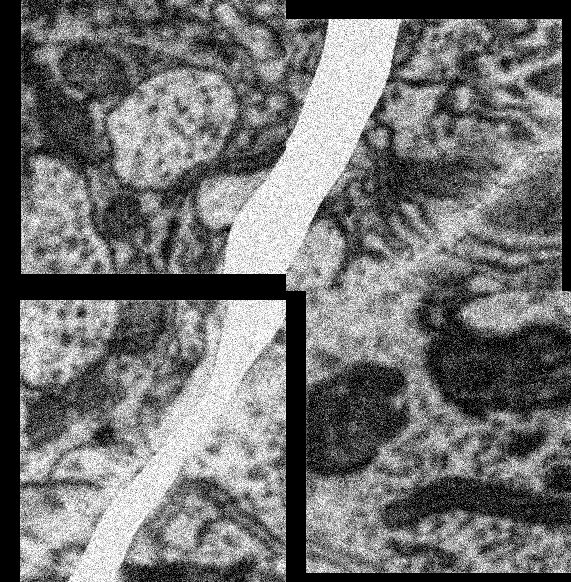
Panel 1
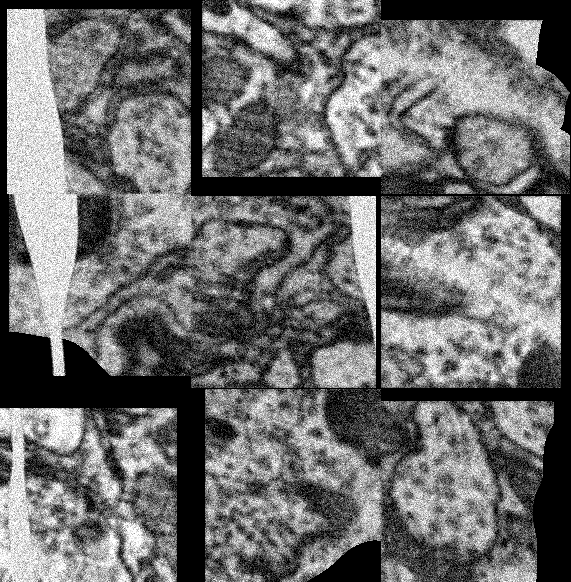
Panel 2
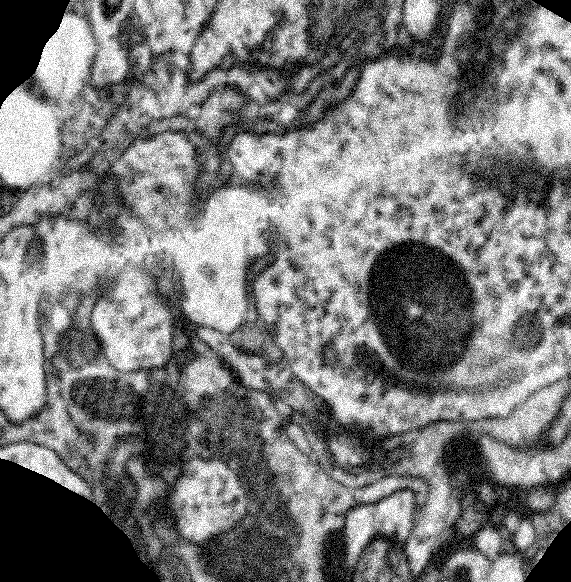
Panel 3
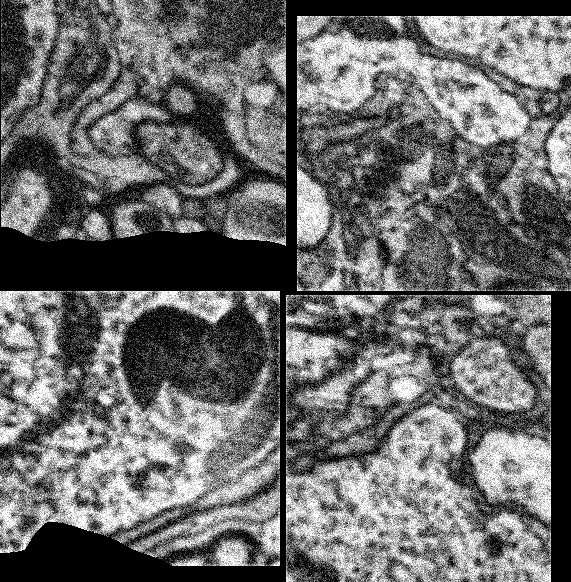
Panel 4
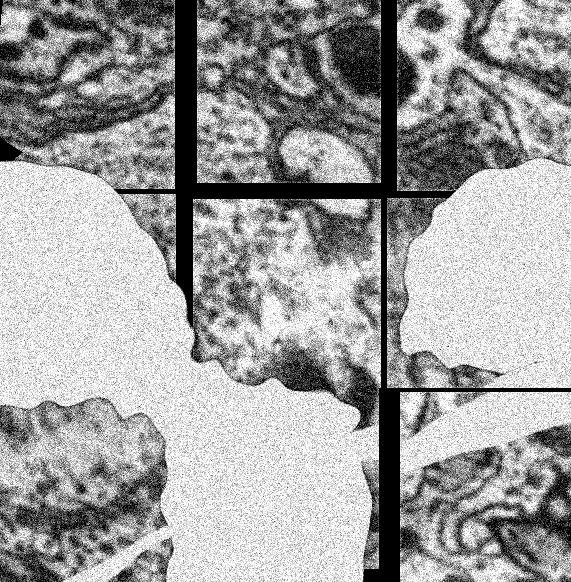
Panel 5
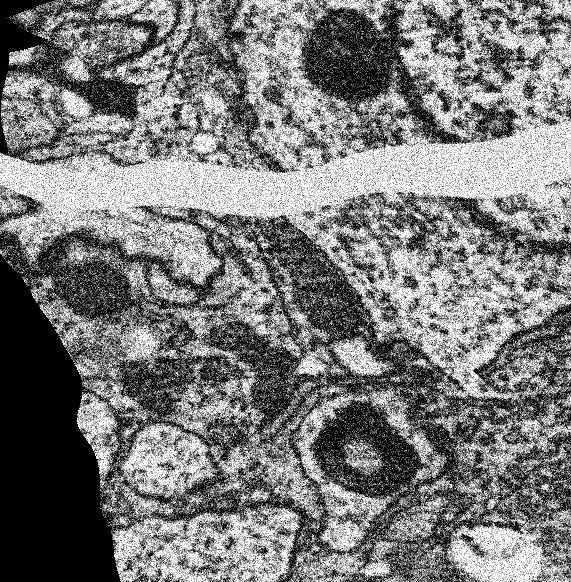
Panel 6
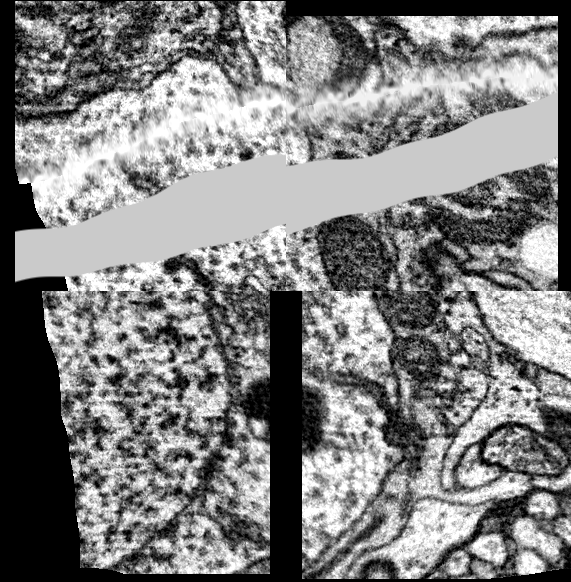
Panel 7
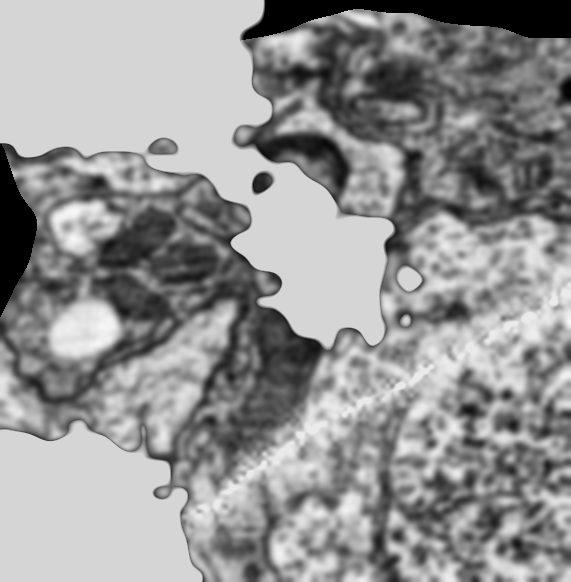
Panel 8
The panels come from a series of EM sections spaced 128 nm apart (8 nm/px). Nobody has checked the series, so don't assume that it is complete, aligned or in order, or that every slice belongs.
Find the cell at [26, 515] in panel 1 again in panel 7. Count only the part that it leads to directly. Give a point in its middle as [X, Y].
[521, 451]

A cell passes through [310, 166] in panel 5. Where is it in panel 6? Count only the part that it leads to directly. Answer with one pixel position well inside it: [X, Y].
[352, 354]

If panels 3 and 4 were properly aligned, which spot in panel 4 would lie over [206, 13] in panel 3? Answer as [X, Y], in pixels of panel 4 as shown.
[339, 324]

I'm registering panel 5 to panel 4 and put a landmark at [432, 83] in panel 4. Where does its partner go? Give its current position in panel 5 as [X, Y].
[506, 92]

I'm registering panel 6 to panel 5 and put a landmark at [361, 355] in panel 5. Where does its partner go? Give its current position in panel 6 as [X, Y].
[286, 128]

